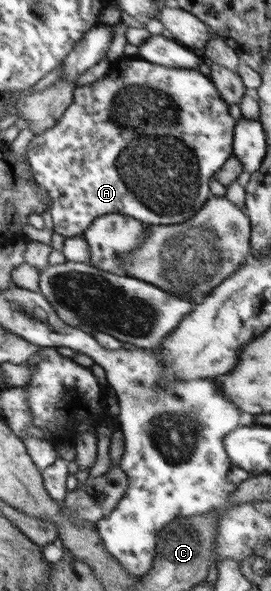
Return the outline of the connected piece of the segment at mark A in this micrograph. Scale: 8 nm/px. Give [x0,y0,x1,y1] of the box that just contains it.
[26,57,235,238]

